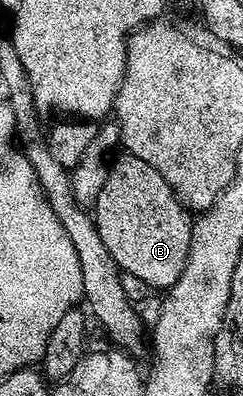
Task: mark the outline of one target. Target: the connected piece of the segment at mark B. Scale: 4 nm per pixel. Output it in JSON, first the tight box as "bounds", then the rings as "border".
{"bounds":[93,152,192,292],"border":[[[123,152],[120,158],[110,163],[107,179],[101,188],[101,196],[97,196],[93,207],[93,217],[95,227],[101,236],[101,241],[105,243],[105,248],[109,248],[109,256],[118,264],[123,274],[137,276],[152,291],[166,292],[181,276],[185,268],[185,260],[189,256],[191,247],[191,223],[192,215],[186,206],[180,202],[179,197],[173,192],[173,188],[145,160],[137,156]]]}

